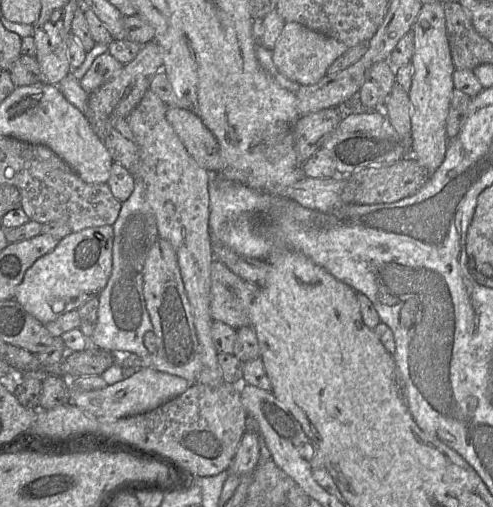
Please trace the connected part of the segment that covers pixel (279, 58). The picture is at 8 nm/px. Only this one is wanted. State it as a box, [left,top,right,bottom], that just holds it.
[272,22,348,86]

